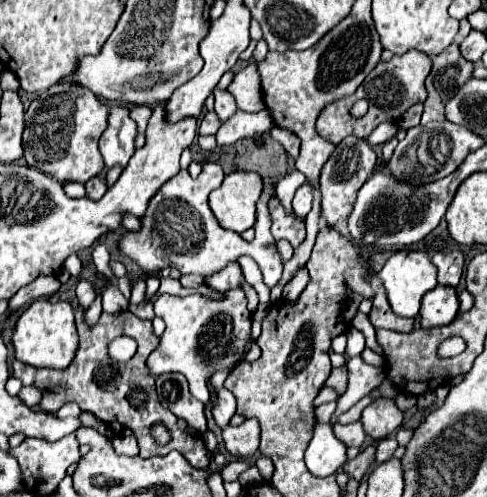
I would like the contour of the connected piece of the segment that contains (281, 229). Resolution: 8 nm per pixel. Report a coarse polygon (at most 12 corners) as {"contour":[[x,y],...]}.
{"contour":[[276,198],[268,202],[272,236],[296,248],[306,236],[304,222],[286,214]]}

